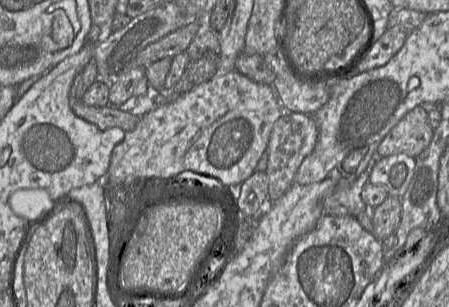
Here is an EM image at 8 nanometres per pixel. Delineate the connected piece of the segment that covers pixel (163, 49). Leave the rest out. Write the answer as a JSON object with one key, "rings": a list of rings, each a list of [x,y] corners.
{"rings":[[[194,22],[146,46],[135,58],[135,65],[145,68],[160,59],[172,59],[177,54],[186,52],[199,27],[200,22]]]}

